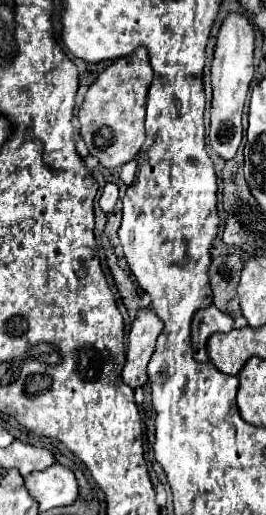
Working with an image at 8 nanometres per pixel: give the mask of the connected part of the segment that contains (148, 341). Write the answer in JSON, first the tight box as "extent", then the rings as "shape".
{"extent":[122,308,164,386],"shape":[[[140,308],[130,334],[128,334],[128,350],[126,350],[126,364],[122,370],[122,380],[132,386],[144,386],[148,382],[148,362],[150,356],[154,352],[154,344],[158,334],[162,332],[164,324],[162,320],[156,316],[156,312],[152,312],[150,308]]]}

